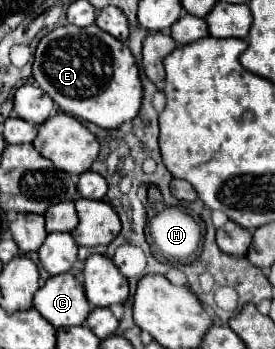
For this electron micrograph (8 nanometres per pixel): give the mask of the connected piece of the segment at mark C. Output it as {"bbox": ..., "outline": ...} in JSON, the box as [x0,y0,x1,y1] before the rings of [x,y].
{"bbox":[35,274,91,328],"outline":[[[57,274],[51,276],[43,288],[37,290],[35,294],[35,310],[39,314],[43,314],[43,318],[47,318],[55,328],[63,328],[63,326],[77,326],[83,324],[91,312],[91,306],[87,302],[83,284],[73,276],[73,274]]]}

